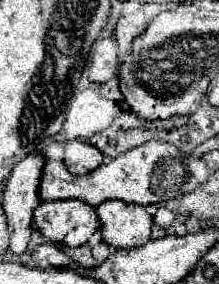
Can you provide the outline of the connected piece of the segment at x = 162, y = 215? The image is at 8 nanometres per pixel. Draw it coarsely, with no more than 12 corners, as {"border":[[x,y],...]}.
{"border":[[158,206],[154,222],[162,228],[174,224],[174,214],[164,206]]}

